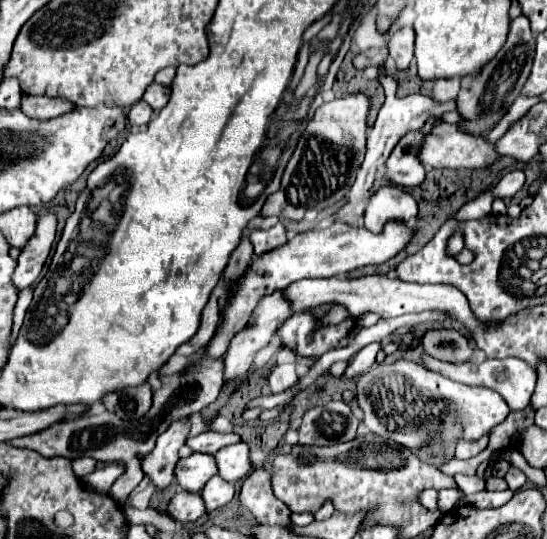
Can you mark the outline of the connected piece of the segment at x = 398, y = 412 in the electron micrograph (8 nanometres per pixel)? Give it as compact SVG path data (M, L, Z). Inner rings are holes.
M397 360L393 364L375 364L369 372L361 374L357 378L357 402L361 410L365 412L365 426L383 438L391 438L407 448L421 448L429 444L433 438L441 438L443 444L451 444L459 440L459 436L477 438L481 434L489 434L489 430L497 424L501 424L509 416L507 402L489 388L475 388L461 382L455 382L451 378L445 378L437 372L425 370L419 364Z

